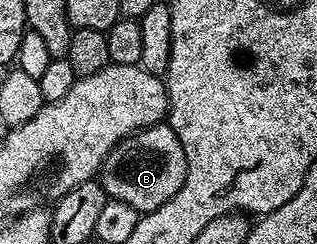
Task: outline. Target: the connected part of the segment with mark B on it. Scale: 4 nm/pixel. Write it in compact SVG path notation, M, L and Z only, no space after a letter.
M160 123L150 125L147 129L138 129L123 141L119 141L103 160L103 168L97 174L97 180L112 201L129 203L141 215L161 207L161 203L169 203L177 191L181 191L181 183L185 183L185 151L181 147L181 139L170 125Z

